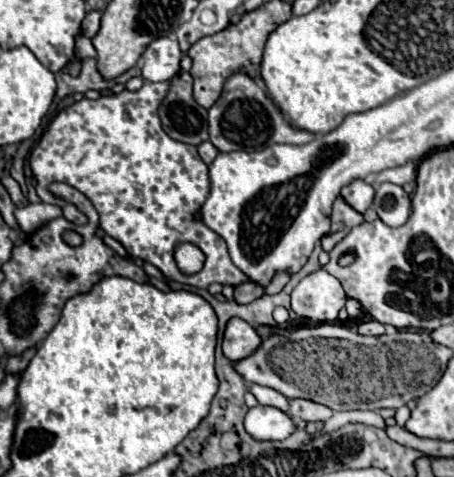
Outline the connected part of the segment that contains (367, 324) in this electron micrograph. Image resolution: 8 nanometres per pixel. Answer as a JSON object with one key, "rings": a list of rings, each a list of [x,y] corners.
{"rings":[[[374,319],[360,323],[360,325],[356,327],[356,331],[358,331],[360,335],[384,335],[384,333],[386,333],[384,325],[378,323],[378,321],[374,321]]]}

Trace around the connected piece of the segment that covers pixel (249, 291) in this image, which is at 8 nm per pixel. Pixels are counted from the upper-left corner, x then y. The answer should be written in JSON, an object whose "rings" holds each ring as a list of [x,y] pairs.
{"rings":[[[244,283],[234,289],[234,299],[238,303],[250,303],[262,295],[264,295],[264,289],[258,283]]]}

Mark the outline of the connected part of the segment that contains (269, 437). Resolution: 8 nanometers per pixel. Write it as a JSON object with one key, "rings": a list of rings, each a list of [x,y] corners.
{"rings":[[[256,405],[244,417],[244,429],[256,441],[282,441],[296,429],[292,419],[274,407]]]}

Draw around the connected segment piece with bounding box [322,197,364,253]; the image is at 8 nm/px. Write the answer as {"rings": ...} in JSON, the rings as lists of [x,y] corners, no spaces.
{"rings":[[[338,197],[332,207],[332,229],[328,235],[322,237],[322,249],[330,253],[330,249],[334,249],[334,245],[338,245],[338,241],[342,241],[342,237],[346,237],[346,233],[362,221],[364,217]]]}

